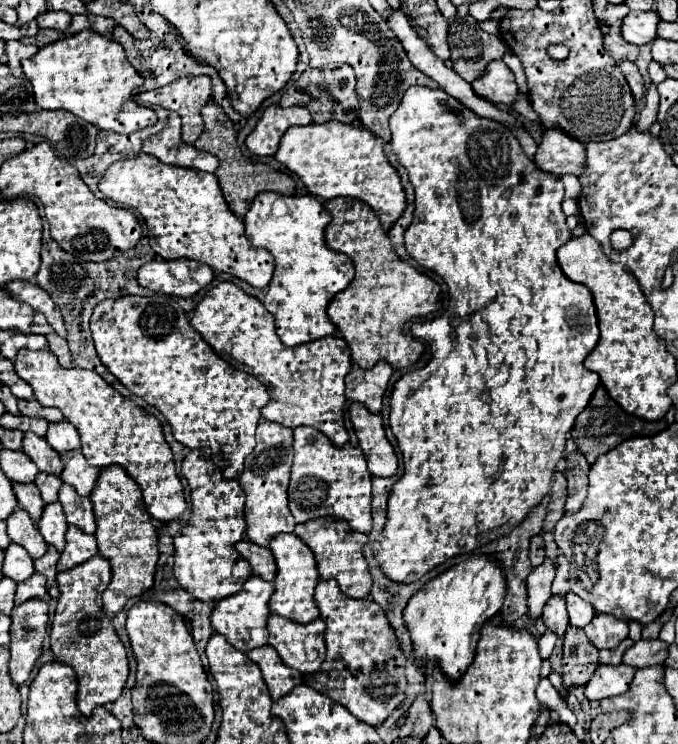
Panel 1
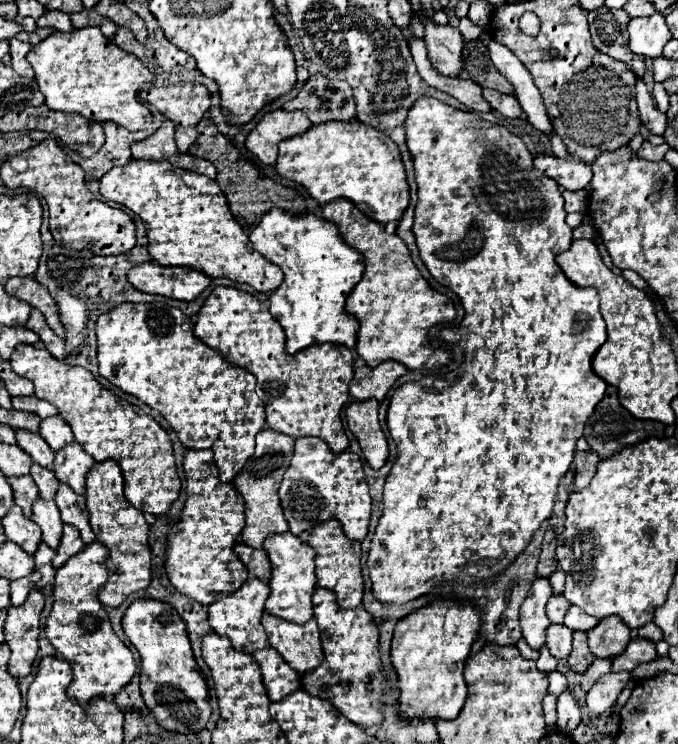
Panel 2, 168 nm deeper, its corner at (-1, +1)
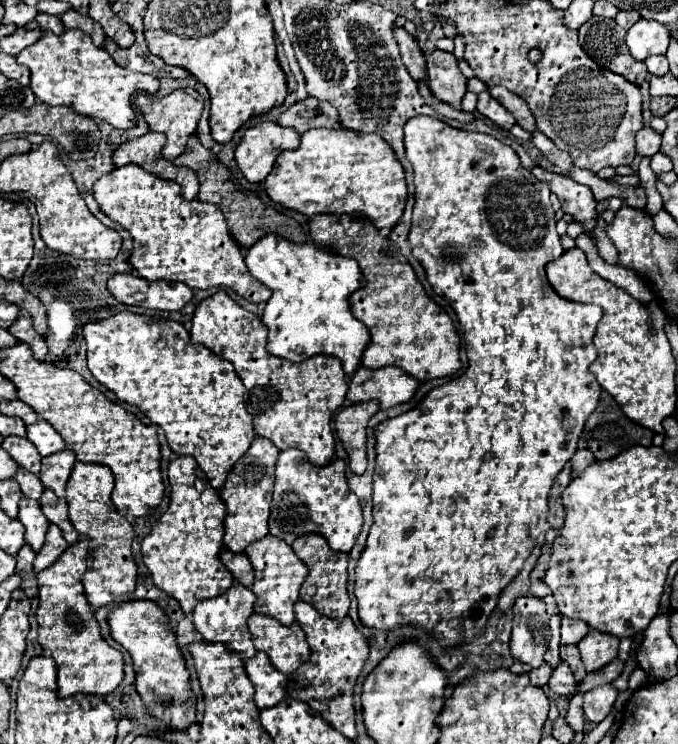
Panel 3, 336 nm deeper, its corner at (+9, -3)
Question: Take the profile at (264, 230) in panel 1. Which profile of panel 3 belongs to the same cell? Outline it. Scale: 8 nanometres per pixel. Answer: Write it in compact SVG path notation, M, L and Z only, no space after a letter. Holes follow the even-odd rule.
M278 234L262 236L254 246L246 250L244 258L250 274L272 290L272 296L266 302L262 314L262 322L268 326L268 352L290 362L304 362L316 354L336 356L342 360L344 372L354 374L354 370L360 366L362 350L370 340L366 326L352 316L348 304L348 296L364 286L364 276L360 272L358 262L354 258L338 256L326 246L318 246L314 242L296 244Z

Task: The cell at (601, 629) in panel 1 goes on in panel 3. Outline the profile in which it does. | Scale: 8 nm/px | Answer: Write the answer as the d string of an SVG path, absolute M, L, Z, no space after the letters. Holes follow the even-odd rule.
M590 630L578 642L580 656L582 656L586 670L594 672L594 670L600 670L602 666L606 666L608 662L612 662L618 656L618 644L620 644L620 638L610 636L606 632L602 634L602 632Z

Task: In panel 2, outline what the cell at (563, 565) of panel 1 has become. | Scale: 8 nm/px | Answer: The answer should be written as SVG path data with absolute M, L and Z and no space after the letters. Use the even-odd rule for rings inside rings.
M552 596L548 606L546 606L546 614L548 614L550 622L562 622L566 612L568 612L568 608L570 608L568 600L564 600L562 596Z

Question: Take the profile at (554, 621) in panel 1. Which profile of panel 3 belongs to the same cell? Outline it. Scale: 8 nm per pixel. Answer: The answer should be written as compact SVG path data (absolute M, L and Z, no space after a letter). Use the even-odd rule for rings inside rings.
M560 660L560 662L558 662L558 668L552 670L550 688L552 688L554 694L558 694L558 696L562 696L562 694L574 694L574 692L576 692L576 680L572 678L570 666L568 666L564 660Z

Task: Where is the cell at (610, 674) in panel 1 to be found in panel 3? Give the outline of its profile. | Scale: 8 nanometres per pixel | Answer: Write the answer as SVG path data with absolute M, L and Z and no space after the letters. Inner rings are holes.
M606 684L606 686L598 686L598 688L592 688L590 692L584 694L584 716L588 722L602 722L612 706L614 706L614 700L618 696L618 690L612 686L612 684Z

